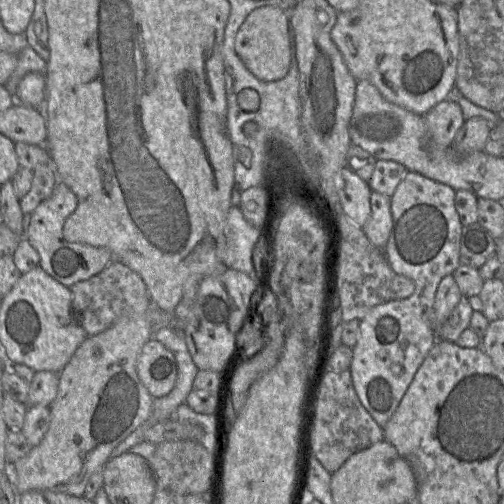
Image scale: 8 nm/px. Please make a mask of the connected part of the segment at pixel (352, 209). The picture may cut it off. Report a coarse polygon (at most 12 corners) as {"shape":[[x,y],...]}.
{"shape":[[344,166],[335,185],[344,213],[363,228],[372,190]]}

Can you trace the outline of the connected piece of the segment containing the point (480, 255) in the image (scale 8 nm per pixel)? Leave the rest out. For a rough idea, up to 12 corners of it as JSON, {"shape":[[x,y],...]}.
{"shape":[[478,222],[463,226],[461,265],[479,269],[495,239]]}

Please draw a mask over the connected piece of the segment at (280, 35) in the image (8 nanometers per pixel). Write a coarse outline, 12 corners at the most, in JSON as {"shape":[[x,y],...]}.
{"shape":[[250,12],[234,49],[259,80],[284,78],[292,61],[289,14]]}

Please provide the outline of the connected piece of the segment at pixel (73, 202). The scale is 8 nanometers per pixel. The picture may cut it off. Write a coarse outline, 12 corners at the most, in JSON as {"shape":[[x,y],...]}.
{"shape":[[63,182],[32,212],[24,237],[39,266],[66,287],[114,260],[105,247],[69,242],[78,199]]}

